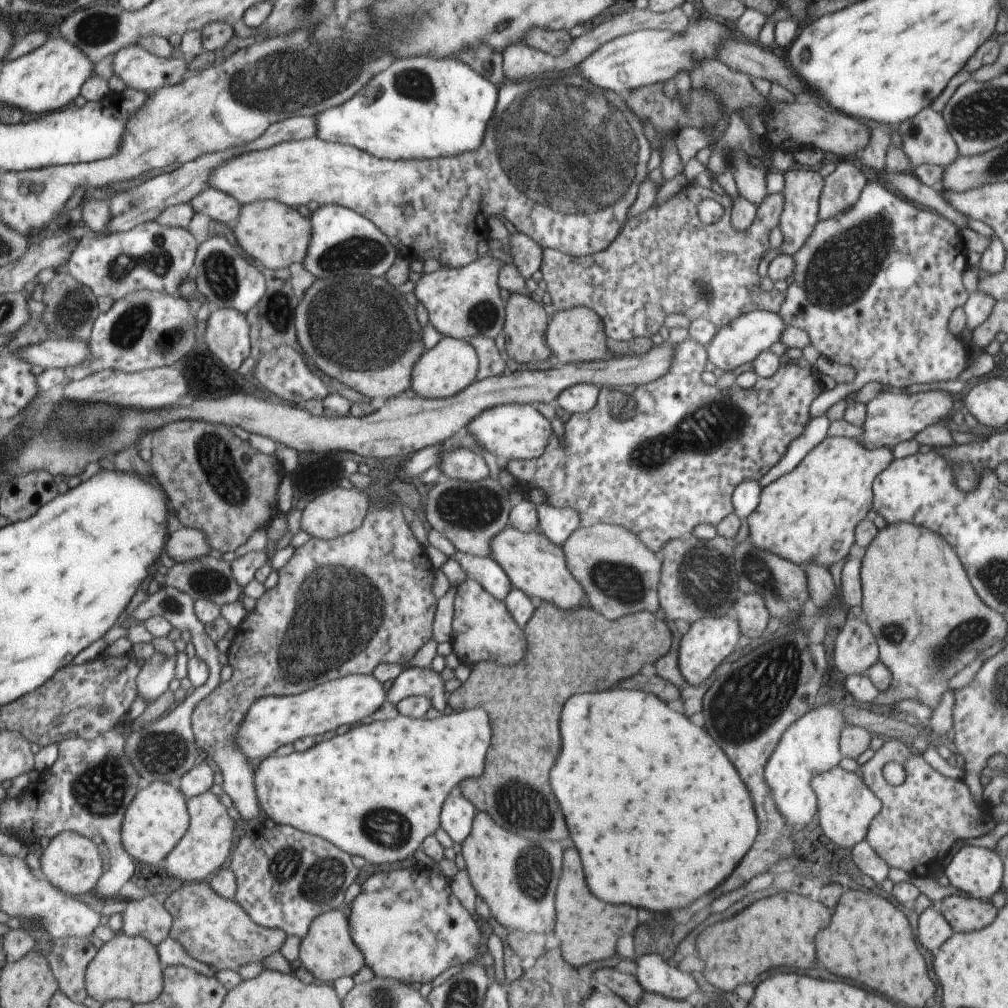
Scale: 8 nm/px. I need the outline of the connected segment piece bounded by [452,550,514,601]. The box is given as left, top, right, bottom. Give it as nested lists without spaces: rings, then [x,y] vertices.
[[[456,550],[452,560],[462,566],[468,579],[477,581],[485,592],[498,601],[505,601],[506,596],[514,592],[510,578],[492,557],[472,556]]]

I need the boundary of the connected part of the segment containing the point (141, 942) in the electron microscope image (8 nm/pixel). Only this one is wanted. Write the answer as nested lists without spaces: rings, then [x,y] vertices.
[[[123,932],[106,942],[86,974],[86,986],[90,986],[90,996],[101,1003],[114,1000],[128,1000],[134,1005],[150,1003],[164,992],[164,964],[160,952],[146,938],[130,937]]]

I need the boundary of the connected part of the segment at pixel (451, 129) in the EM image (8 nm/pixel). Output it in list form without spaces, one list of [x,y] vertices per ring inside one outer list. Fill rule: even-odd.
[[[402,56],[400,60],[393,61],[384,71],[375,74],[373,78],[354,96],[350,101],[344,102],[342,105],[336,105],[333,108],[324,110],[318,114],[316,118],[316,132],[314,136],[321,140],[333,141],[344,145],[354,146],[363,152],[368,152],[380,159],[396,160],[434,160],[434,158],[450,158],[458,156],[458,154],[473,153],[482,146],[482,140],[486,138],[486,130],[488,130],[490,122],[493,121],[498,101],[498,87],[489,82],[484,76],[477,74],[468,64],[465,64],[458,57],[454,58],[430,58],[430,56]]]

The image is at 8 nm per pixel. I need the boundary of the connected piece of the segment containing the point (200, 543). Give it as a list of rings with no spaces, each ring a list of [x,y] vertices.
[[[182,526],[176,528],[174,534],[170,534],[170,540],[166,542],[166,552],[176,563],[202,558],[207,556],[210,550],[206,534]]]

